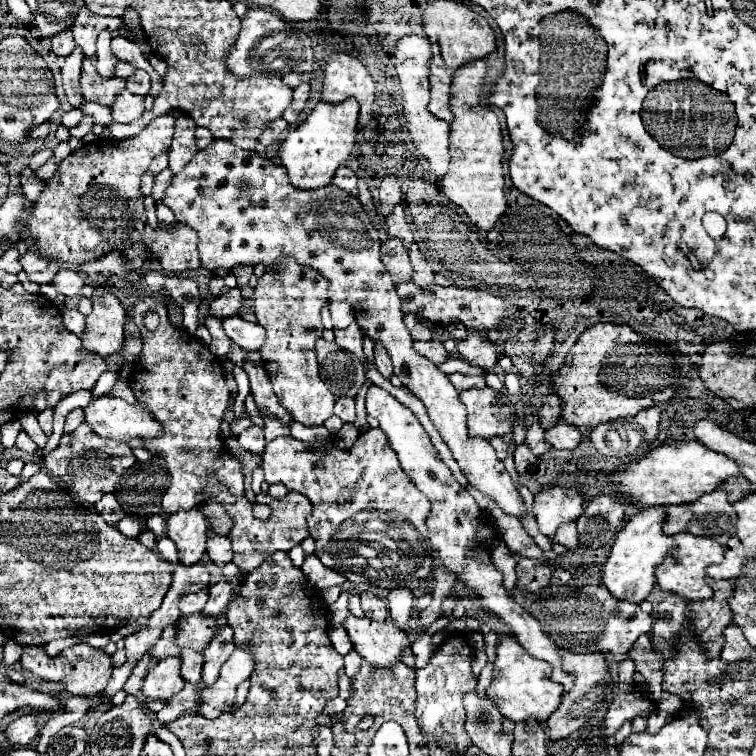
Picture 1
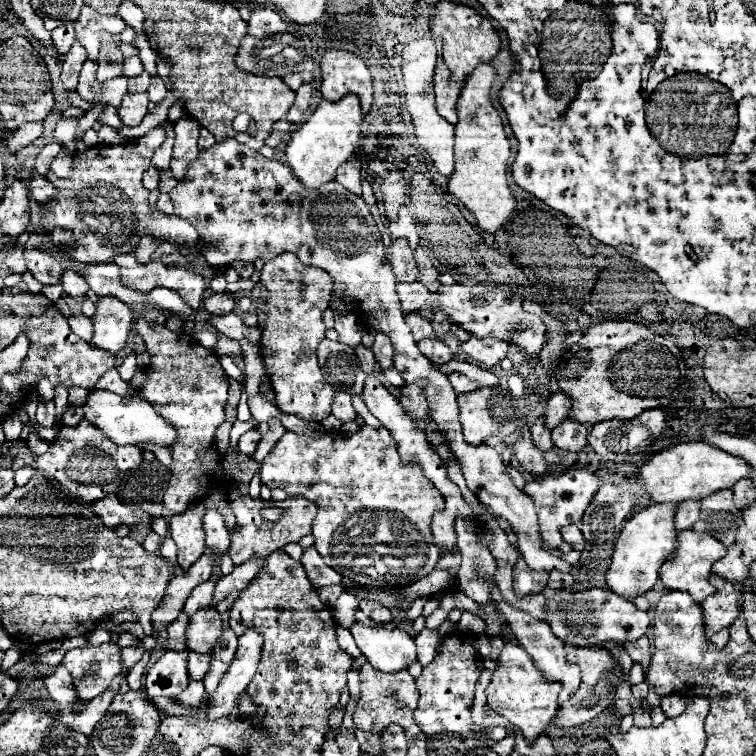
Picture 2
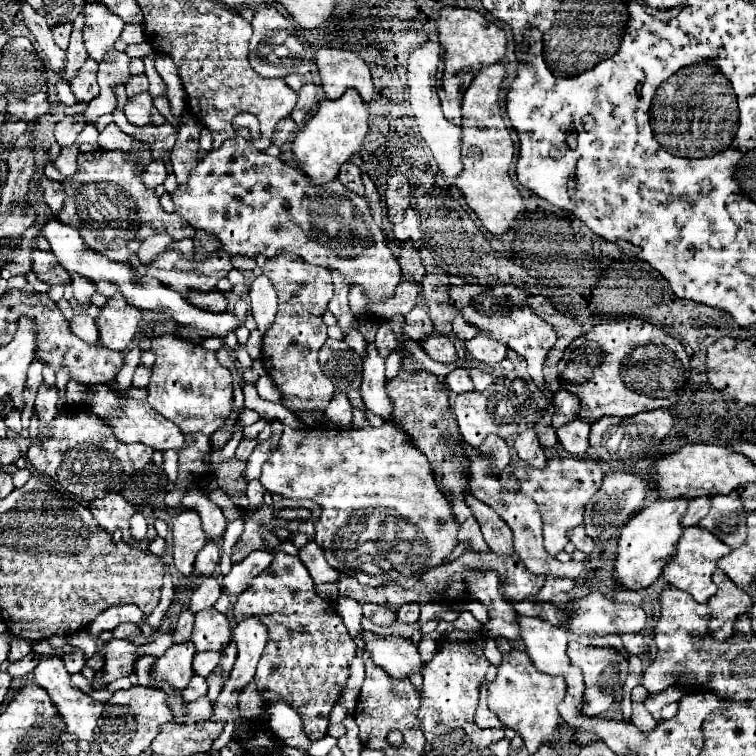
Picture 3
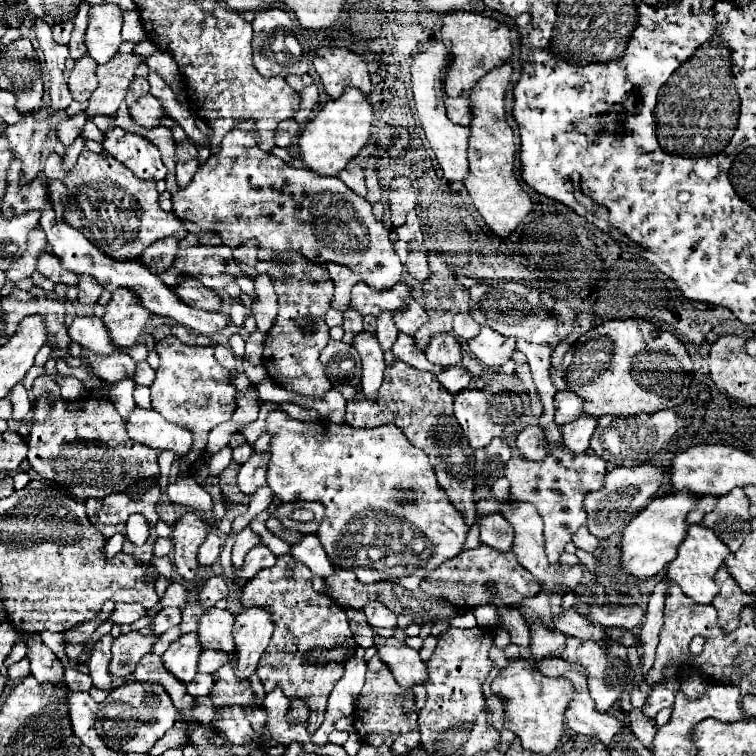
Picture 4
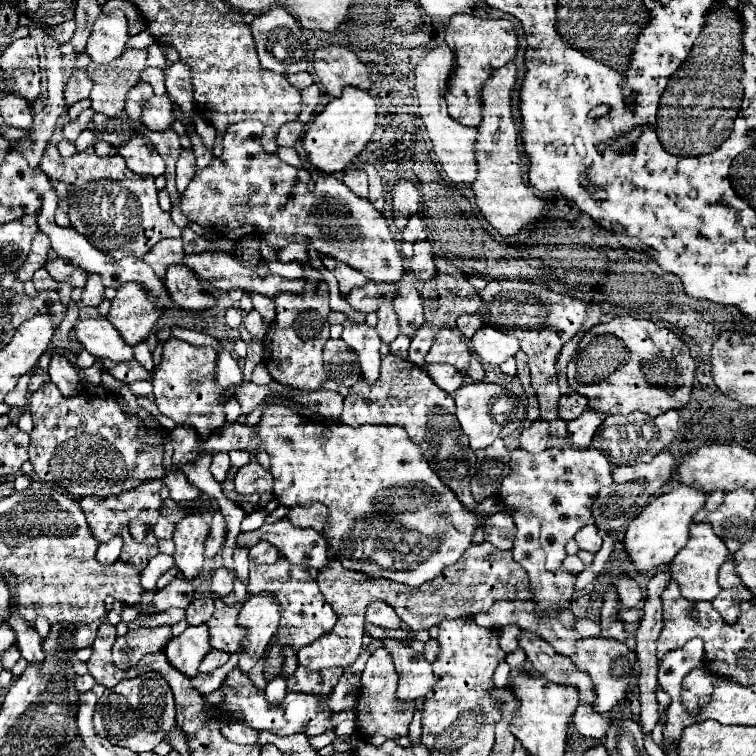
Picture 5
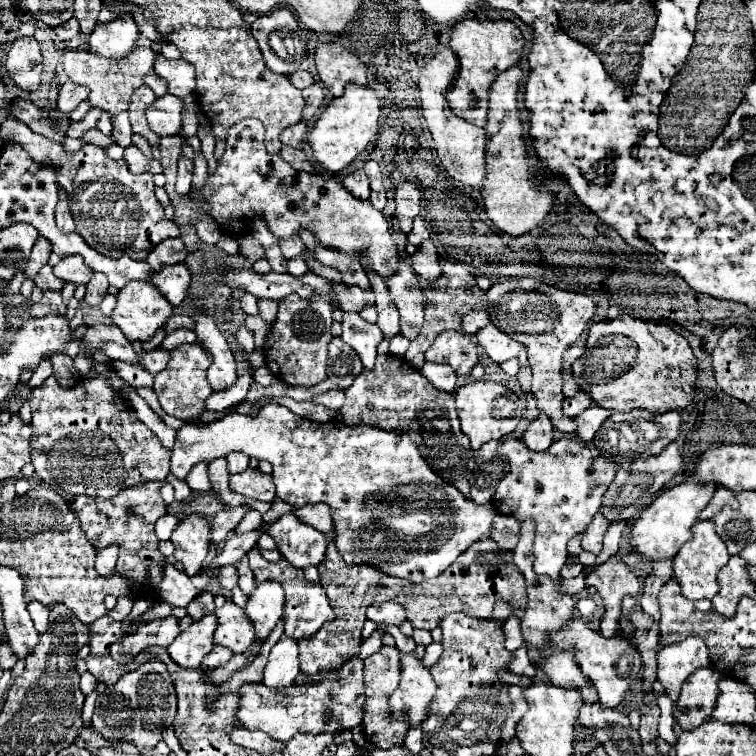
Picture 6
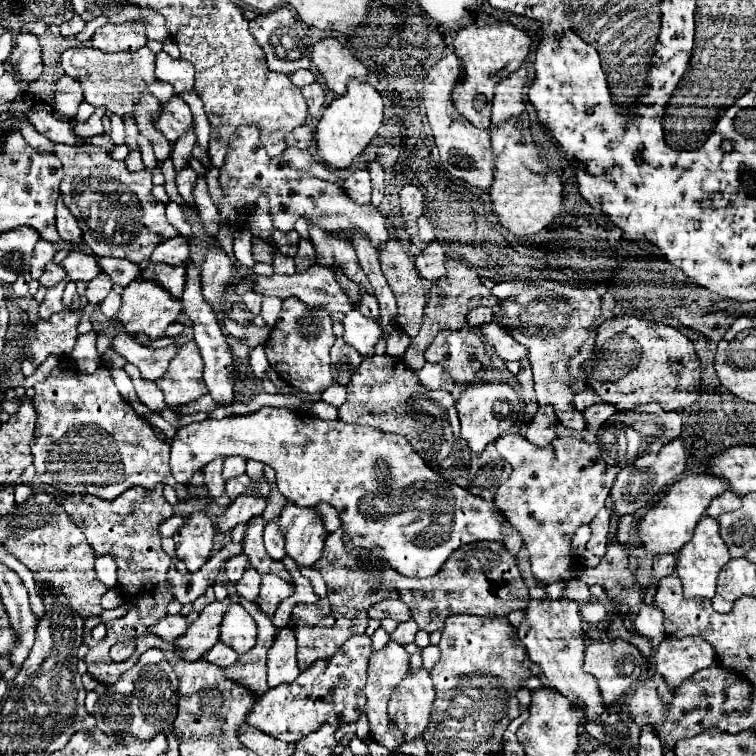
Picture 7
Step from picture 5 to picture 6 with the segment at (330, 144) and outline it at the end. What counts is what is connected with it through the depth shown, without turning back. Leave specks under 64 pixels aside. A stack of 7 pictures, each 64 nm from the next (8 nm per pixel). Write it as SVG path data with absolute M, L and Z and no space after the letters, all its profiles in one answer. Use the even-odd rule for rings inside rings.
M346 84L344 94L334 98L326 110L318 116L312 130L308 132L308 144L314 152L316 164L320 164L326 172L336 174L346 168L378 134L378 118L380 112L374 112L376 92L372 88L362 88L358 84Z

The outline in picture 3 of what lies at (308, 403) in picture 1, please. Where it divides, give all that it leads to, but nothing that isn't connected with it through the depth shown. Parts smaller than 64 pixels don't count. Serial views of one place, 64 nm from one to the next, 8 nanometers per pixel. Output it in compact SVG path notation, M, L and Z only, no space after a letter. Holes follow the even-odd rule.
M282 252L276 258L266 260L262 266L262 274L270 278L274 286L274 274L286 274L286 262L302 264L302 270L296 270L294 280L288 282L288 288L278 292L278 314L272 322L272 326L262 336L262 362L276 384L280 396L284 402L290 402L292 412L324 412L330 398L334 396L332 382L322 374L318 366L318 350L328 340L326 324L322 320L322 314L328 308L328 302L332 298L332 276L330 270L320 266L310 266L304 260L300 260L292 252Z

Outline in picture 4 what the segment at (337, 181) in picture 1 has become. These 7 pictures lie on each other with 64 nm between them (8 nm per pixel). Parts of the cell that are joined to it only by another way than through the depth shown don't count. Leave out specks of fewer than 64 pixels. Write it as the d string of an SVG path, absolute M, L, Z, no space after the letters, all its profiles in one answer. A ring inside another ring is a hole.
M348 164L348 166L338 174L338 178L340 178L352 192L358 192L360 196L366 196L366 182L364 182L364 170L362 170L362 168Z

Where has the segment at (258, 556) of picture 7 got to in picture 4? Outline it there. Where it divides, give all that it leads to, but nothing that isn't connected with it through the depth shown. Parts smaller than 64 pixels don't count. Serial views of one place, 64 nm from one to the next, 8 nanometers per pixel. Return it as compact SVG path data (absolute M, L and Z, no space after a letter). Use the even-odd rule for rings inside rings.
M278 556L276 564L268 570L262 570L258 578L250 580L250 584L242 588L242 596L240 596L242 608L260 606L268 610L276 626L270 646L260 658L260 664L256 670L260 682L264 684L264 692L268 694L274 688L280 688L288 698L304 700L306 706L310 708L310 718L308 718L310 722L306 728L310 734L314 734L324 722L328 696L334 684L342 678L346 660L342 662L330 660L326 664L316 664L308 660L308 654L316 648L324 648L324 650L336 648L338 640L340 640L340 646L348 650L348 654L356 650L356 646L348 642L348 636L352 632L350 632L344 610L338 604L334 604L328 596L316 592L312 588L312 578L314 578L312 572L304 564L298 564L292 556Z

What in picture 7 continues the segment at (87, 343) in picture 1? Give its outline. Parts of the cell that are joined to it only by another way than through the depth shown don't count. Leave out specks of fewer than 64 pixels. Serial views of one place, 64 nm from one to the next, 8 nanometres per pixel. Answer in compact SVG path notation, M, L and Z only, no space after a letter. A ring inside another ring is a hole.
M134 280L130 282L122 292L122 304L116 314L116 322L120 322L126 330L126 334L146 334L152 340L158 340L164 336L164 330L176 320L176 316L182 312L180 300L172 300L170 294L164 292L162 286L150 282L150 280Z

